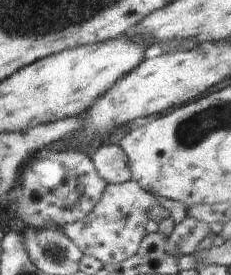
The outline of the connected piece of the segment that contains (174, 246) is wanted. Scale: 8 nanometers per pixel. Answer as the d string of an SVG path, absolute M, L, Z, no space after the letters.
M186 216L181 223L174 224L174 230L167 236L166 250L175 257L195 253L197 245L210 235L209 226L201 220Z

